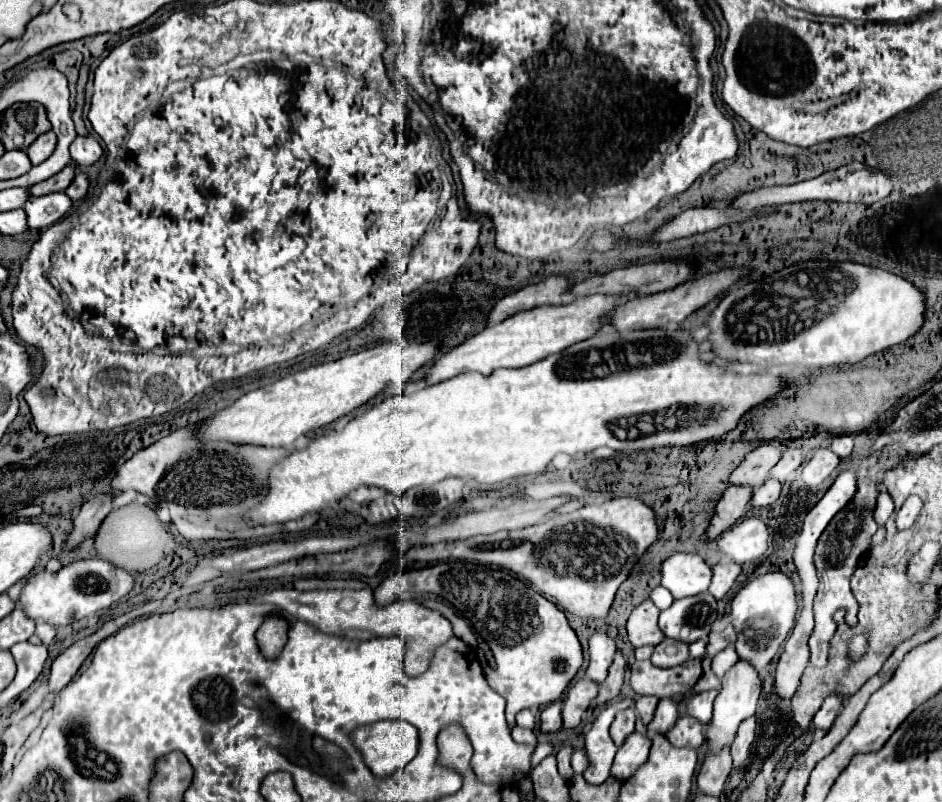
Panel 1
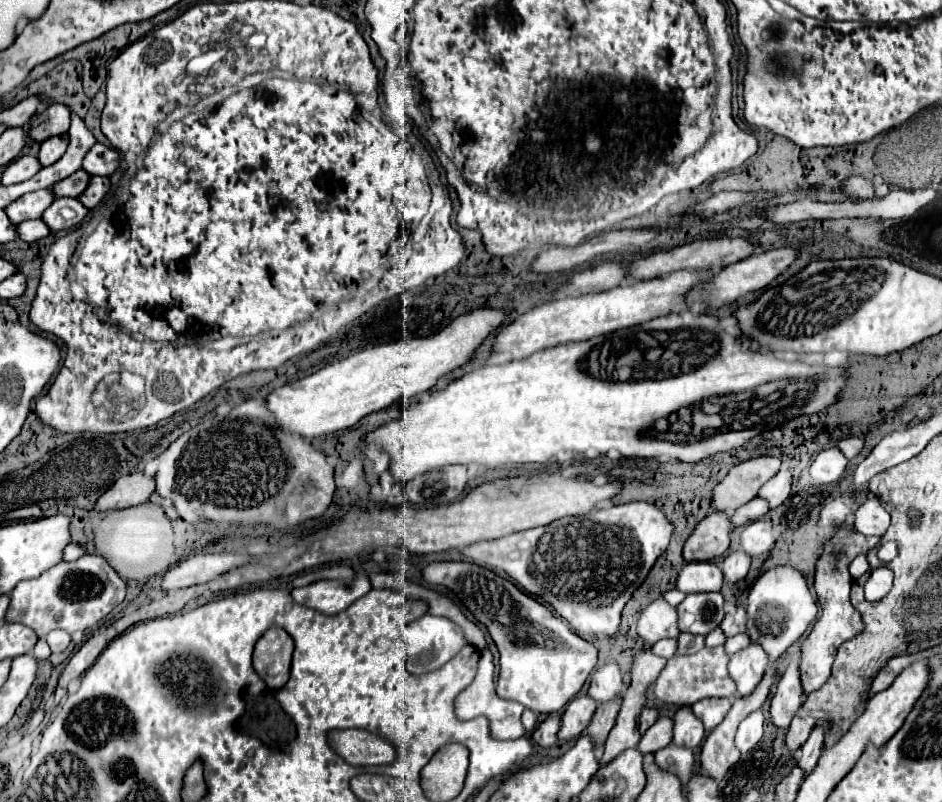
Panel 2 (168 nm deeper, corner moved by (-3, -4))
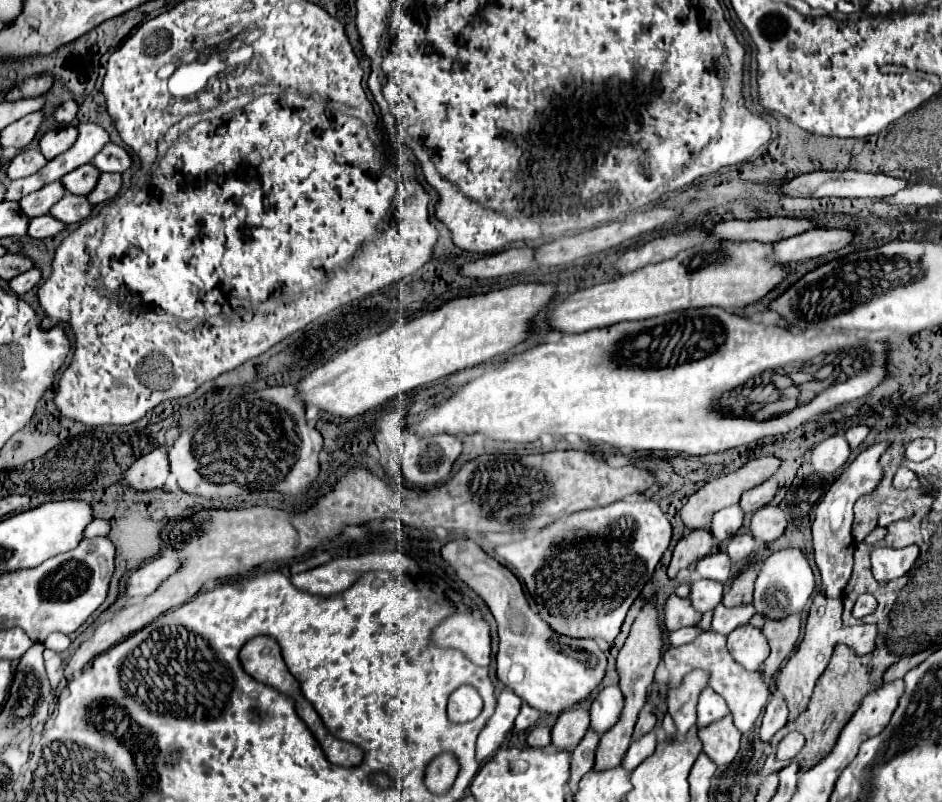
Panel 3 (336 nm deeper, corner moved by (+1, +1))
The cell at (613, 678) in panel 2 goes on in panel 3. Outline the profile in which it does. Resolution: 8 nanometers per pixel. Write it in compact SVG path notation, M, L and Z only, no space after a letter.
M617 685L605 687L599 691L599 695L591 703L591 729L597 735L603 735L609 731L623 711L623 693Z

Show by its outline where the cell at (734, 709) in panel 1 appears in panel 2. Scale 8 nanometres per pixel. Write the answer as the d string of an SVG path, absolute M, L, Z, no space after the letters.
M749 644L729 660L729 676L737 684L737 696L749 696L765 676L767 654L757 644Z

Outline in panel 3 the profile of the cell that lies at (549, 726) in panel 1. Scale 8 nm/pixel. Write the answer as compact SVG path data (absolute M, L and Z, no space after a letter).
M535 727L529 733L529 747L547 747L551 743L551 731L547 727Z

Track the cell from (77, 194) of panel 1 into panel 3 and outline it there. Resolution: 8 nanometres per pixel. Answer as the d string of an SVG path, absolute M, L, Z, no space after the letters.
M101 173L95 191L91 191L91 195L87 195L87 199L93 205L99 205L103 201L109 201L109 199L113 199L119 193L121 183L123 183L123 179L121 179L119 173Z

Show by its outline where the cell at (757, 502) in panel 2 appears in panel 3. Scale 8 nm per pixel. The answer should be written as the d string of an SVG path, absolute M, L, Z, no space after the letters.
M731 505L713 515L709 531L717 541L725 541L727 537L735 535L741 525L743 525L743 511L739 505Z

